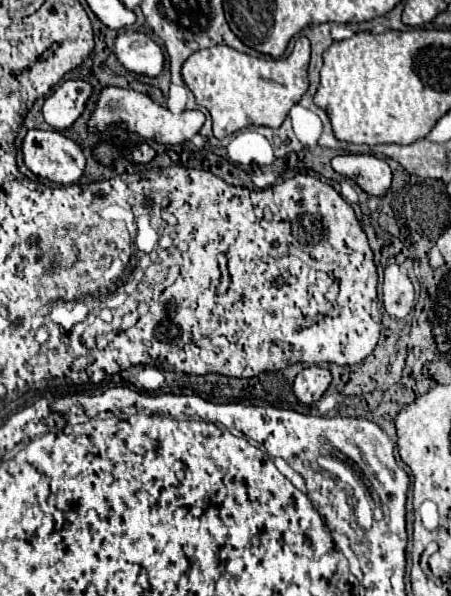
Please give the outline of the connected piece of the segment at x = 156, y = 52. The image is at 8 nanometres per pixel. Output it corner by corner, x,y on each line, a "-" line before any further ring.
122,32
114,42
120,64
136,74
158,76
164,66
160,46
144,32

